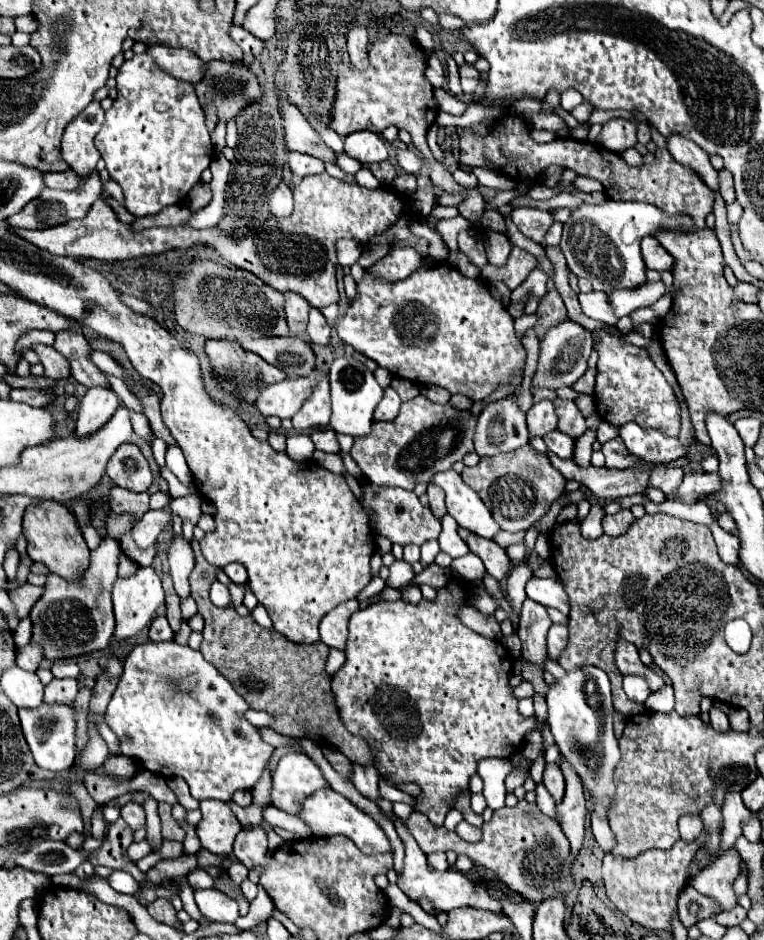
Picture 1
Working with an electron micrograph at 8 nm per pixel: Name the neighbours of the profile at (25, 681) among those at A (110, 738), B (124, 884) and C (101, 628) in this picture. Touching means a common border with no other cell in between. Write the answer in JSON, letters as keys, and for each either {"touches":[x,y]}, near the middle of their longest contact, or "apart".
{"A":"apart","B":"apart","C":"apart"}

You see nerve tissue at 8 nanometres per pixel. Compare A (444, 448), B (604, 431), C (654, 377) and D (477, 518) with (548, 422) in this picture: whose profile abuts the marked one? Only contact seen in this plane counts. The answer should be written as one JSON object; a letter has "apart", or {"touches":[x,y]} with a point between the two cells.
{"A":"apart","B":"apart","C":"apart","D":"apart"}

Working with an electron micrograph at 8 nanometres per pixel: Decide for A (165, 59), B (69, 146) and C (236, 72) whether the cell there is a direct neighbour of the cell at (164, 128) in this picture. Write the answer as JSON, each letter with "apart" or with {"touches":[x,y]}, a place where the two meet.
{"A":{"touches":[166,70]},"B":{"touches":[96,134]},"C":{"touches":[197,96]}}

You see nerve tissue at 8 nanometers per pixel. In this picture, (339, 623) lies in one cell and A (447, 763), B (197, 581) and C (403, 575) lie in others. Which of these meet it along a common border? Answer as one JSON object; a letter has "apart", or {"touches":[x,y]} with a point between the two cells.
{"A":{"touches":[347,628]},"B":{"touches":[325,644]},"C":"apart"}

